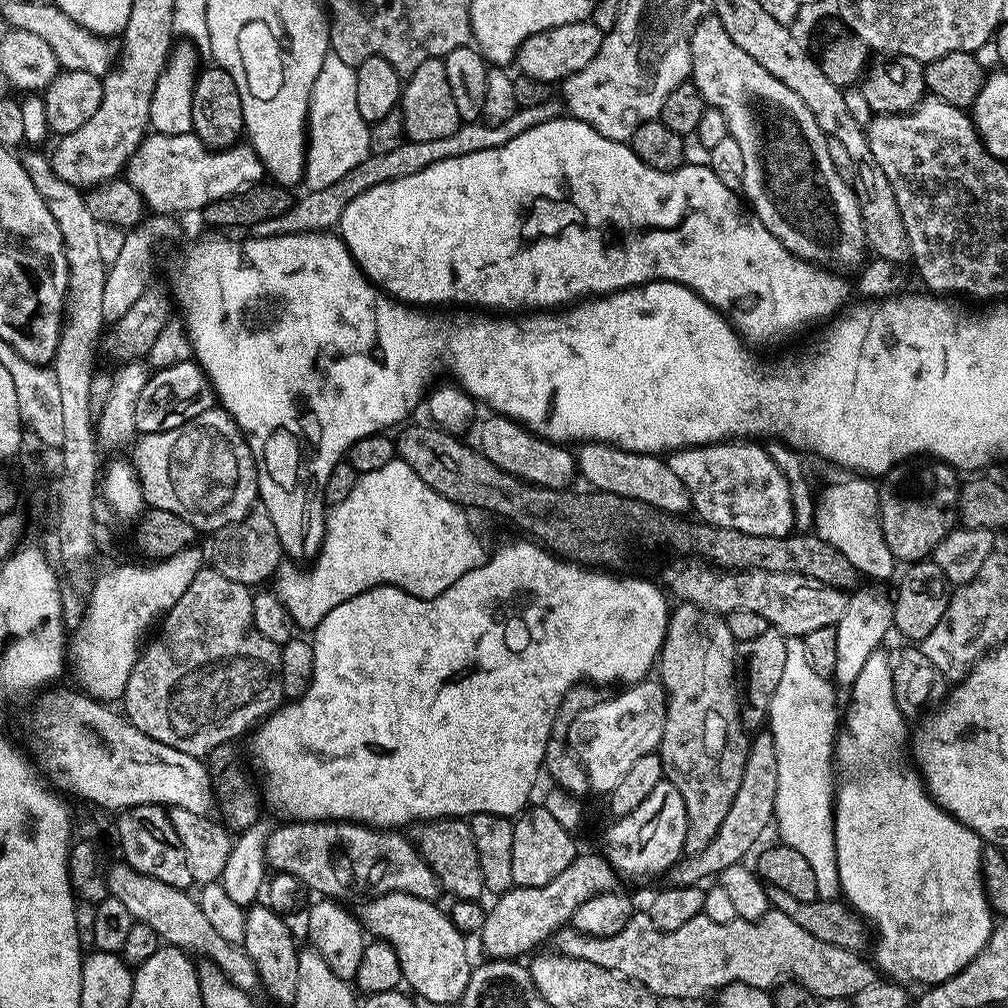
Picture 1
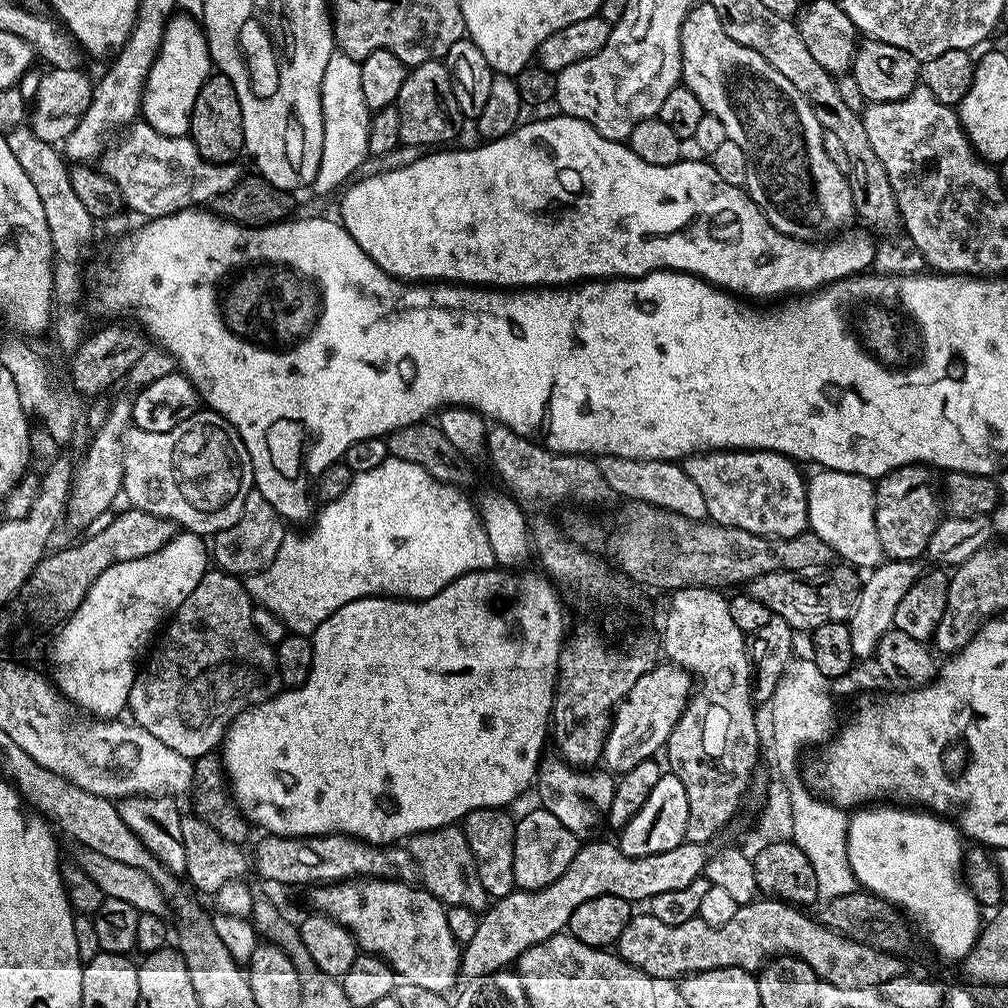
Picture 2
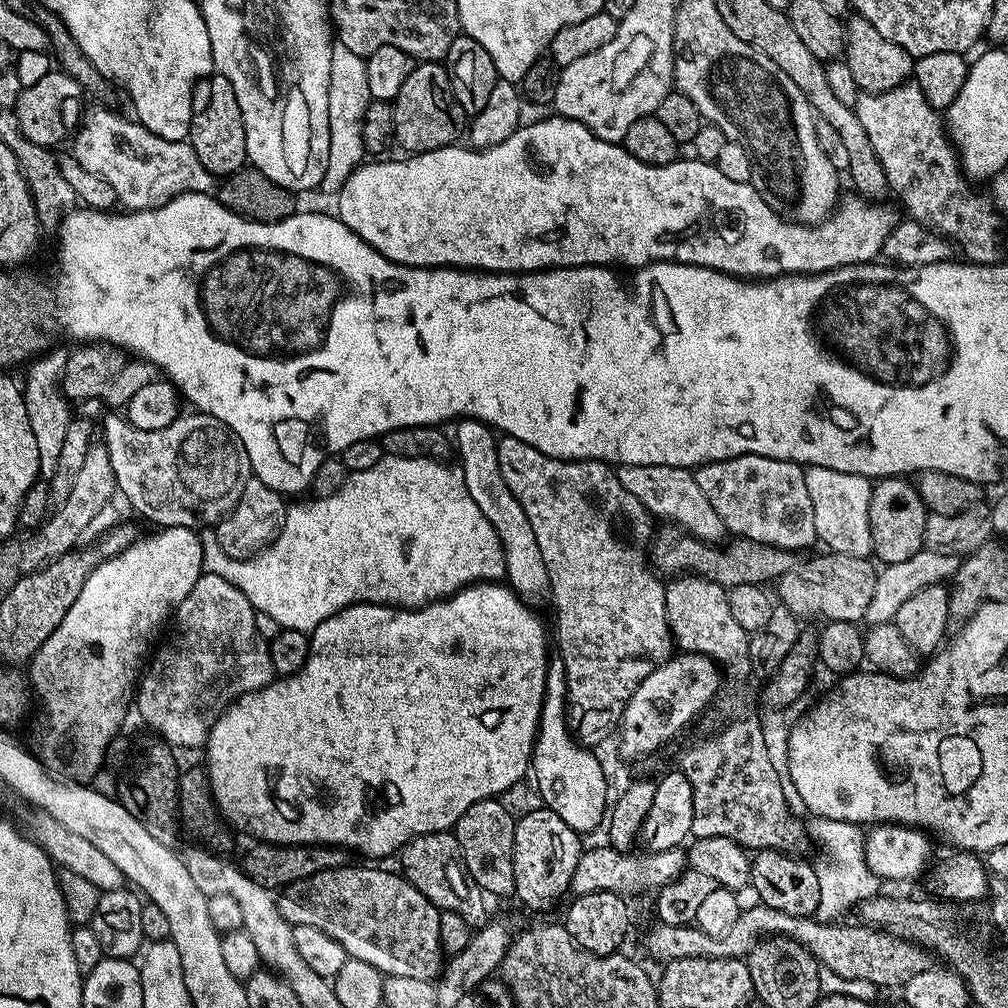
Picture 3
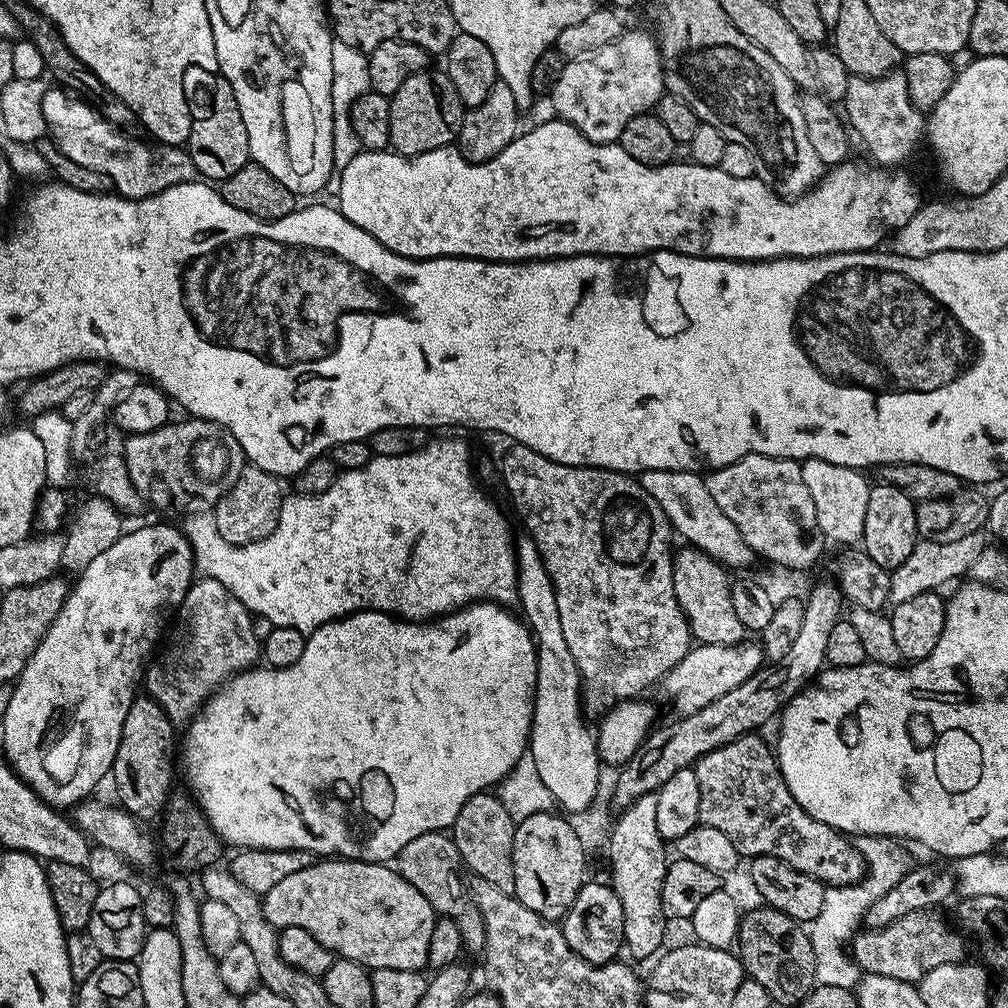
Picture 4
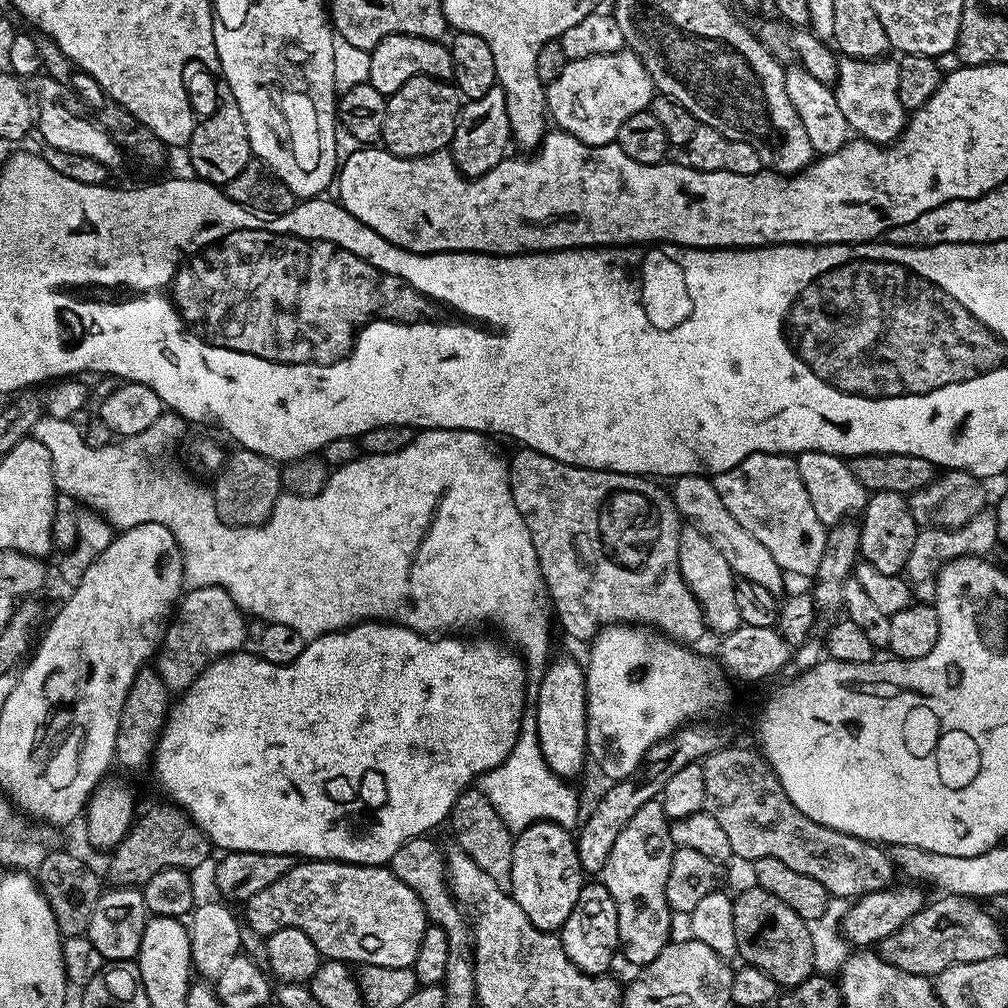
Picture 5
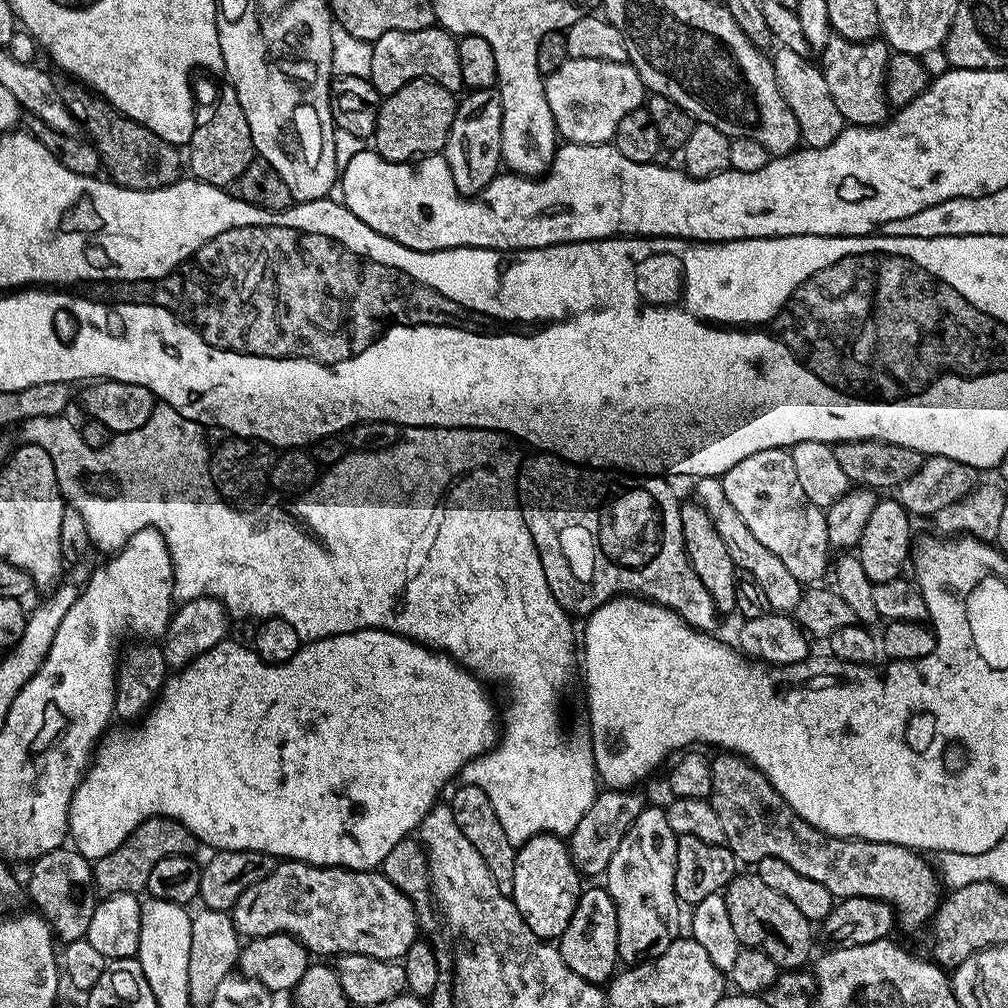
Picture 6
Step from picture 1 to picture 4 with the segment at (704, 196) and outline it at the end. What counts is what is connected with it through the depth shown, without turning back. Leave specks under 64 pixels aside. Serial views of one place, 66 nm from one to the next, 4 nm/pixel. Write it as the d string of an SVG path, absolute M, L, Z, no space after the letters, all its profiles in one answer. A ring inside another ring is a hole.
M551 118L545 124L537 126L533 132L521 131L515 138L510 142L510 146L506 146L501 150L497 156L484 160L480 164L474 163L472 160L467 160L466 157L460 153L459 147L449 146L447 148L439 148L438 150L430 150L426 154L418 154L417 156L401 156L399 152L393 152L391 150L361 150L357 156L350 158L350 166L339 169L338 180L340 176L340 201L338 201L338 207L340 213L346 217L350 222L354 222L354 226L358 226L362 230L366 230L366 234L370 234L378 242L382 242L382 246L386 246L394 254L399 256L405 256L411 260L433 260L439 256L465 256L471 260L510 260L513 262L527 262L529 260L557 260L559 256L618 256L621 258L627 258L630 256L643 256L650 252L663 252L665 250L669 252L677 252L678 254L686 254L687 256L709 256L710 258L718 258L719 260L783 260L786 256L793 256L794 258L814 258L815 256L825 256L826 254L838 254L839 252L870 252L881 247L880 244L889 239L892 233L897 228L906 226L906 222L910 222L910 218L914 218L914 214L922 206L922 199L920 200L920 192L916 189L916 184L911 180L910 177L904 173L904 170L896 170L891 176L889 169L884 166L873 166L871 163L868 164L852 164L853 162L845 162L829 167L825 171L824 175L820 177L820 183L815 188L811 188L808 191L807 196L798 196L795 198L785 198L775 192L767 183L766 185L760 181L759 175L751 176L750 178L734 178L731 174L726 174L723 170L717 166L711 168L710 166L702 166L701 164L689 163L671 163L663 164L657 168L651 168L646 166L642 162L638 162L634 158L630 158L630 154L626 154L626 150L622 150L619 143L613 142L610 144L596 144L590 138L586 138L573 124L568 124L566 121L559 118Z

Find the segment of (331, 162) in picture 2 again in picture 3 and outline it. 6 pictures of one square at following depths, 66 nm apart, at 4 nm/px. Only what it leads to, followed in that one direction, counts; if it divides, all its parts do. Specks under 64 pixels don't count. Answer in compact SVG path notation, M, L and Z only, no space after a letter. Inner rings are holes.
M339 42L332 45L330 58L330 162L326 162L326 174L322 178L319 191L338 194L350 178L354 169L360 167L366 153L362 142L362 118L366 106L373 101L370 85L366 82L365 57L354 54L354 50L346 50Z

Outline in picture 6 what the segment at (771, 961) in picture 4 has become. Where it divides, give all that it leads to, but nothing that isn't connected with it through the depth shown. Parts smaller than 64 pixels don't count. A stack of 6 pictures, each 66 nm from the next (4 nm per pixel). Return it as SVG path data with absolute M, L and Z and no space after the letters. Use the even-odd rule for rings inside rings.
M752 872L736 875L724 890L723 898L741 946L764 952L780 970L800 970L807 965L804 963L812 952L813 925L794 902L787 901Z

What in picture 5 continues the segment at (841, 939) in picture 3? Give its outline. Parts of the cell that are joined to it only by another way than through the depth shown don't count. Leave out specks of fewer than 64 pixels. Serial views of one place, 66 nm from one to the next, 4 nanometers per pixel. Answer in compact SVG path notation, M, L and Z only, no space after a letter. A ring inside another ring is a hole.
M945 894L939 898L933 904L925 903L896 933L879 943L878 955L884 961L903 972L935 978L950 966L978 962L1005 951L1004 932L997 917L991 911L983 912L979 899Z

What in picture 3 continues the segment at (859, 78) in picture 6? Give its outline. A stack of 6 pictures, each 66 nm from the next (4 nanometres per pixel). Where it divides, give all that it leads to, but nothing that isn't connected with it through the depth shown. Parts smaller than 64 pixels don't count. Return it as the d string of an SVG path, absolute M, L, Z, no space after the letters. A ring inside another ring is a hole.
M905 82L894 86L894 90L861 92L854 107L866 135L870 137L870 146L874 146L874 154L878 154L878 162L882 162L891 195L896 195L904 203L904 208L908 211L905 213L917 220L923 228L930 228L939 236L947 238L959 251L961 248L965 261L997 264L1005 259L1004 236L1000 233L1005 221L996 209L991 195L983 196L972 189L975 187L960 167L960 158L949 137L945 117L934 106L930 106L930 102L926 102L926 94L922 94L920 87L915 82Z

